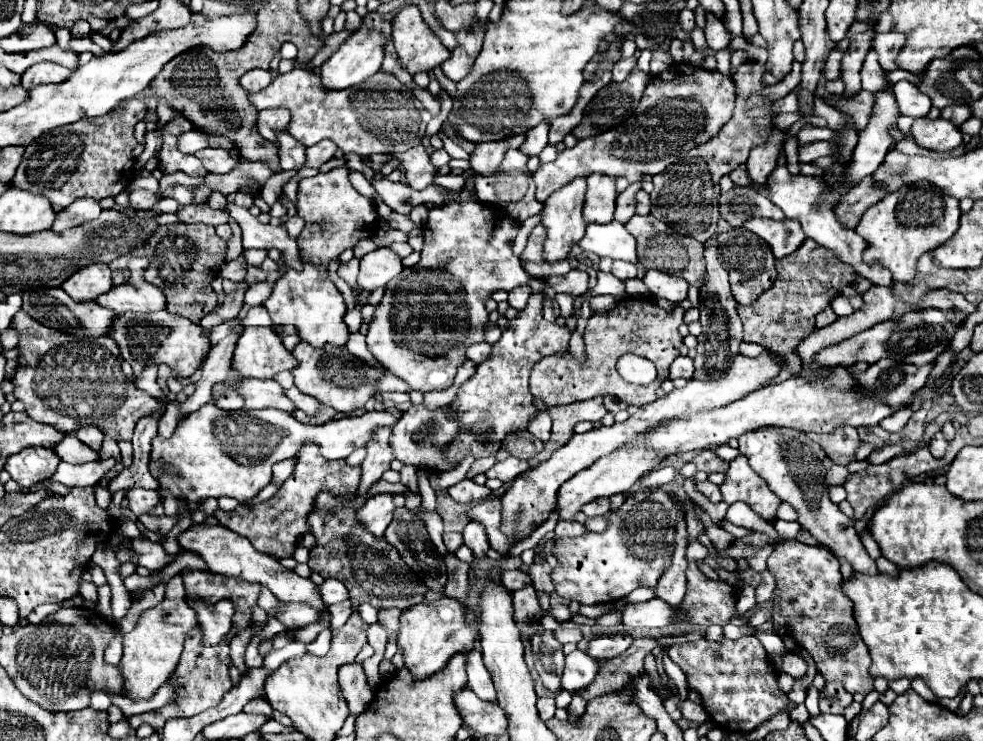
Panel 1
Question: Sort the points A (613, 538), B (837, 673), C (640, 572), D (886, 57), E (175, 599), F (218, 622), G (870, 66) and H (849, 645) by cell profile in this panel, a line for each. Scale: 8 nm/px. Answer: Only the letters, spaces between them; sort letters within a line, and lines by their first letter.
A C
B H
D
E
F
G

